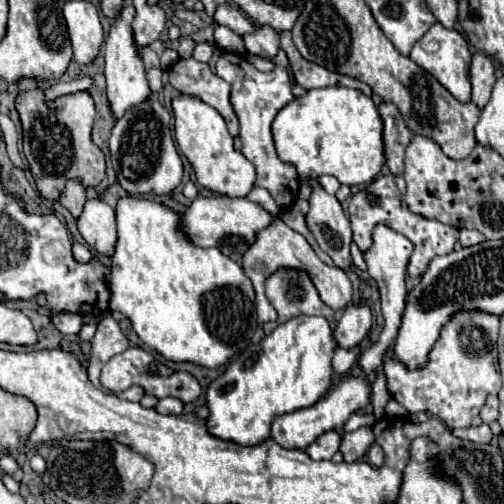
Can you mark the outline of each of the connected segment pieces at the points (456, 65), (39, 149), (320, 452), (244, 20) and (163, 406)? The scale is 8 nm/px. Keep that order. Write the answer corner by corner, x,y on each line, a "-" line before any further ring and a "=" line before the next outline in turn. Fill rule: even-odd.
436,23
436,25
430,27
430,31
420,41
416,41
416,45
412,47
410,59
418,67
422,67
424,71
428,71
434,79
438,79
438,83
444,85
460,103
468,103
470,101
470,81
466,81
466,67
470,67
472,53
468,49
468,41
464,39
462,33
458,33
454,29
446,29
440,23
-
430,41
436,41
438,43
438,49
432,51
432,53
428,53
424,49
424,45
430,43
=
42,89
20,93
16,109
24,129
24,155
30,163
32,177
44,199
58,201
66,181
78,179
82,185
96,187
106,177
106,157
90,139
94,121
94,101
86,91
58,97
52,103
44,101
=
328,431
324,435
320,435
308,449
308,457
314,459
314,461
320,461
320,459
332,459
332,455
338,451
340,447
340,441
342,437
336,433
336,431
=
220,5
218,9
216,9
216,13
214,13
214,21
218,23
218,25
226,25
226,27
230,27
234,33
238,33
238,35
246,35
246,33
254,33
256,29
260,29
260,25
258,23
252,23
252,21
248,21
248,17
242,13
242,11
238,11
236,7
230,7
230,5
=
166,397
166,399
160,399
154,409
162,415
180,415
184,409
184,403
174,399
174,397

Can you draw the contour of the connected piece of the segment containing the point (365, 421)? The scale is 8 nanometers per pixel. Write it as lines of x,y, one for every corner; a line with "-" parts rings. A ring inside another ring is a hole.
354,413
354,415
346,421
344,431
348,433
348,431
354,431
354,429
358,429
358,427
362,427
362,425
374,425
372,413

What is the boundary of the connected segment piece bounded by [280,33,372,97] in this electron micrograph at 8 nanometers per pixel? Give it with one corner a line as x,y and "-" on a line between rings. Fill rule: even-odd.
282,33
280,35
280,43
282,43
282,49
286,51
288,59
290,59
290,67
292,67
292,73
294,73
294,81
302,87
302,89
314,89
314,87
328,87
328,85
342,85
342,87
350,87
350,89
358,89
362,91
366,97
372,97
372,89
358,81
358,79
352,79
352,77
346,77
346,75
340,75
340,73
332,73
320,65
314,65
310,61
306,61
298,49
294,47
292,43
292,35
290,33

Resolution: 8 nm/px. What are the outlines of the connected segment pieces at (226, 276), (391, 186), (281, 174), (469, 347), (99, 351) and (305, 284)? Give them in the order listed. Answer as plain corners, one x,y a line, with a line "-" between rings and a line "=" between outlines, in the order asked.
124,197
118,201
118,209
116,209
116,223
118,223
118,243
116,243
116,253
112,257
112,283
110,283
110,309
120,311
122,315
126,315
132,323
132,329
136,331
136,335
150,347
154,349
158,355
162,355
166,361
172,363
196,363
208,369
216,369
224,363
228,363
234,355
238,355
240,351
244,351
250,345
250,339
254,335
254,331
258,329
258,319
256,319
256,305
254,305
254,287
252,281
244,275
242,267
238,263
234,263
230,257
222,255
220,249
212,247
212,249
198,249
196,245
190,245
190,241
186,241
186,237
182,237
182,231
178,229
178,213
166,209
160,203
154,201
146,201
146,199
136,199
136,197
=
386,173
378,179
374,179
372,183
368,183
362,191
354,193
348,205
348,213
350,213
350,223
352,223
352,231
354,231
354,243
358,245
358,249
362,253
366,253
372,247
372,231
376,225
386,225
390,229
394,229
396,233
402,233
404,237
408,237
414,243
414,255
408,263
408,275
412,279
420,277
428,263
436,257
436,255
446,255
454,249
454,243
458,239
458,229
444,225
440,221
426,221
424,217
418,217
414,213
410,213
404,205
404,187
402,187
402,179
394,177
392,173
=
222,53
218,63
216,63
216,75
222,77
226,83
230,83
230,103
238,115
240,121
240,141
242,141
242,155
254,165
256,169
256,187
264,187
276,201
280,209
292,207
296,195
298,195
298,175
294,173
292,165
286,165
278,161
274,141
272,141
272,131
270,125
276,117
276,113
288,105
294,95
292,95
292,85
290,85
290,75
282,65
276,65
274,71
270,73
260,73
256,71
242,55
236,53
=
456,313
442,327
426,369
410,371
392,359
386,359
384,375
392,399
406,407
408,413
424,411
438,417
448,427
470,427
472,419
484,407
486,397
498,393
502,387
496,349
498,323
500,319
488,313
=
106,315
98,327
96,327
96,335
92,339
92,353
90,353
90,363
88,363
88,377
90,381
102,389
100,385
100,369
102,365
112,357
118,355
120,351
124,351
128,347
128,339
124,337
124,333
120,331
116,319
112,315
=
280,267
266,279
266,297
276,309
278,319
264,323
264,333
272,333
278,325
298,317
298,315
322,315
328,319
330,327
336,327
334,311
320,299
312,279
306,271

